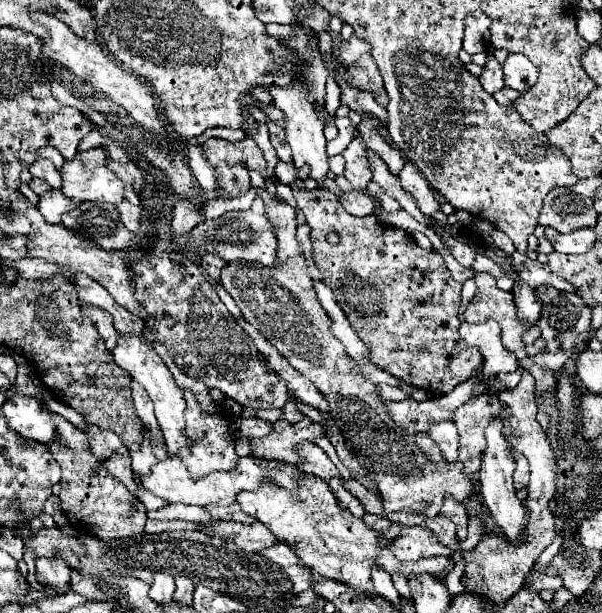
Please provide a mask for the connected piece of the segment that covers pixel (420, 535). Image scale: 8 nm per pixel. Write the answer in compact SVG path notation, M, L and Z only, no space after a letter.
M405 527L401 535L393 541L393 551L399 561L417 561L421 557L447 555L451 557L451 549L445 547L427 527Z

